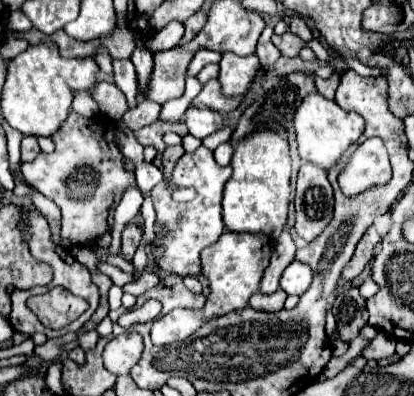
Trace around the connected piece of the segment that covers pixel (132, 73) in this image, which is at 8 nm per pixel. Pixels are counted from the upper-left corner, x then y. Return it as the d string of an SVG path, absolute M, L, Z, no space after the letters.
M116 59L116 61L112 61L112 65L114 65L114 81L122 89L122 93L126 95L128 109L134 109L138 105L138 101L136 101L136 95L138 95L136 69L130 59L124 59L124 61Z

